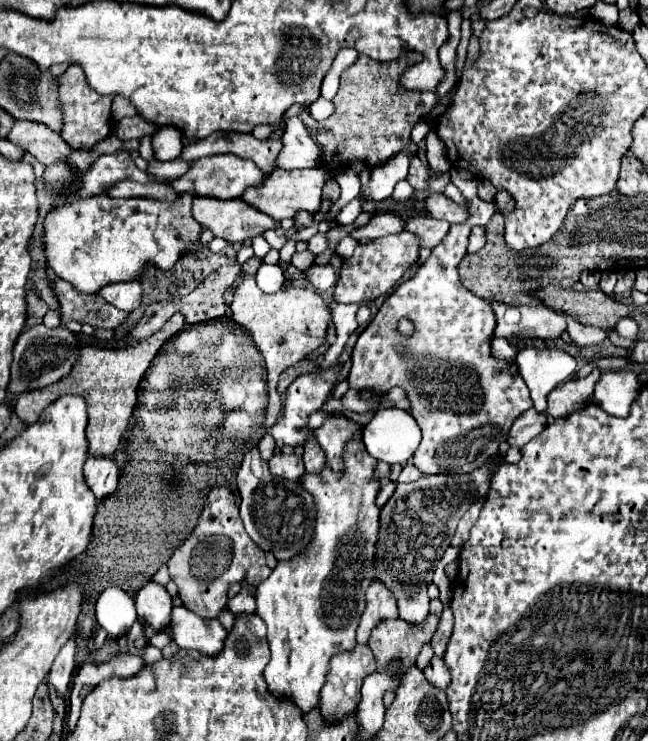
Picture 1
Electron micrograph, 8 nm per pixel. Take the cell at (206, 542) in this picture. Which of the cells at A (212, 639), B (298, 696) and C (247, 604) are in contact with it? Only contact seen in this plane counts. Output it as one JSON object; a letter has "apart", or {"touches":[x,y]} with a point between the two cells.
{"A":{"touches":[198,614]},"B":{"touches":[264,580]},"C":{"touches":[248,582]}}

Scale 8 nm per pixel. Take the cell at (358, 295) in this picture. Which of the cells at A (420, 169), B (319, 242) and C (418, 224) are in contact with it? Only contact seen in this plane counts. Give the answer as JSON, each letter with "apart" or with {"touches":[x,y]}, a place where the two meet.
{"A":"apart","B":"apart","C":{"touches":[416,235]}}

